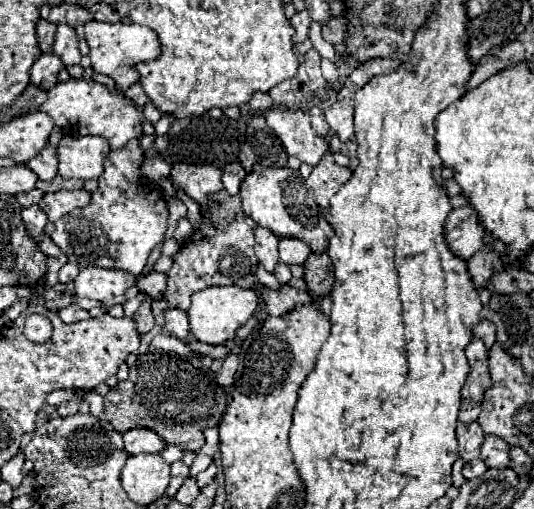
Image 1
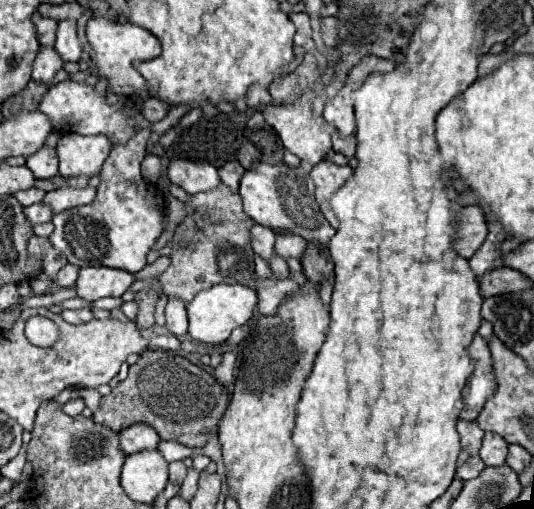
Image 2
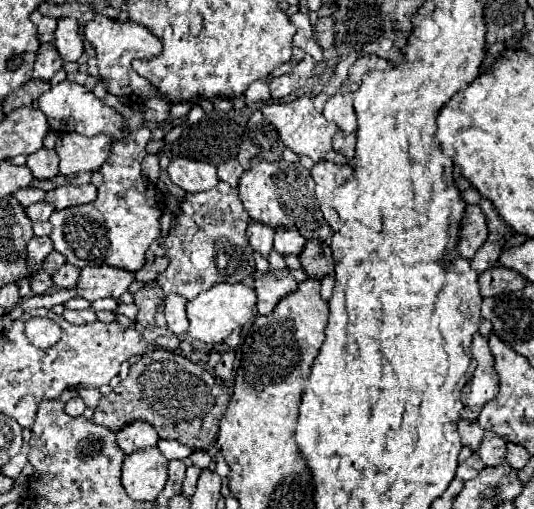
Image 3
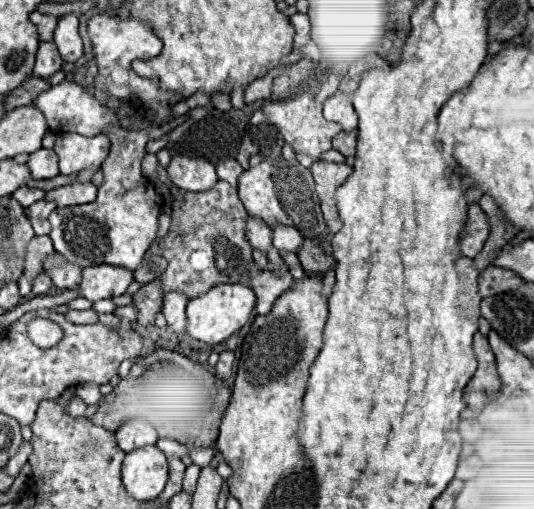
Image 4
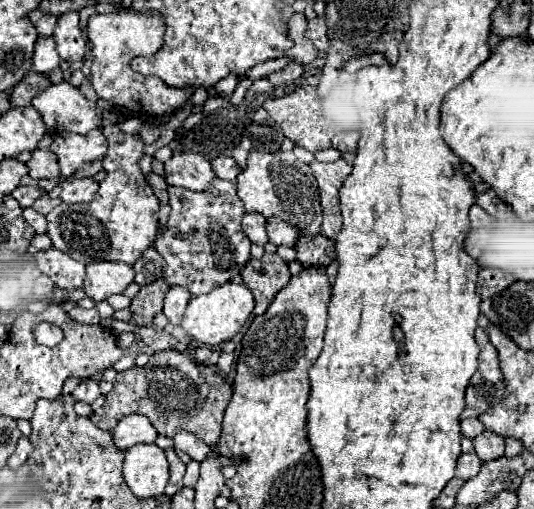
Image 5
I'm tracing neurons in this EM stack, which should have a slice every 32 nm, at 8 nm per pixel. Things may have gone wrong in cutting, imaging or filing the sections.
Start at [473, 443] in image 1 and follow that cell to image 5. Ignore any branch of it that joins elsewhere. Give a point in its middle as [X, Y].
[472, 427]

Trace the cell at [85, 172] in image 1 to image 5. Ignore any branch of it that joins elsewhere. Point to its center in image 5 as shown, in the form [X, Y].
[73, 151]

